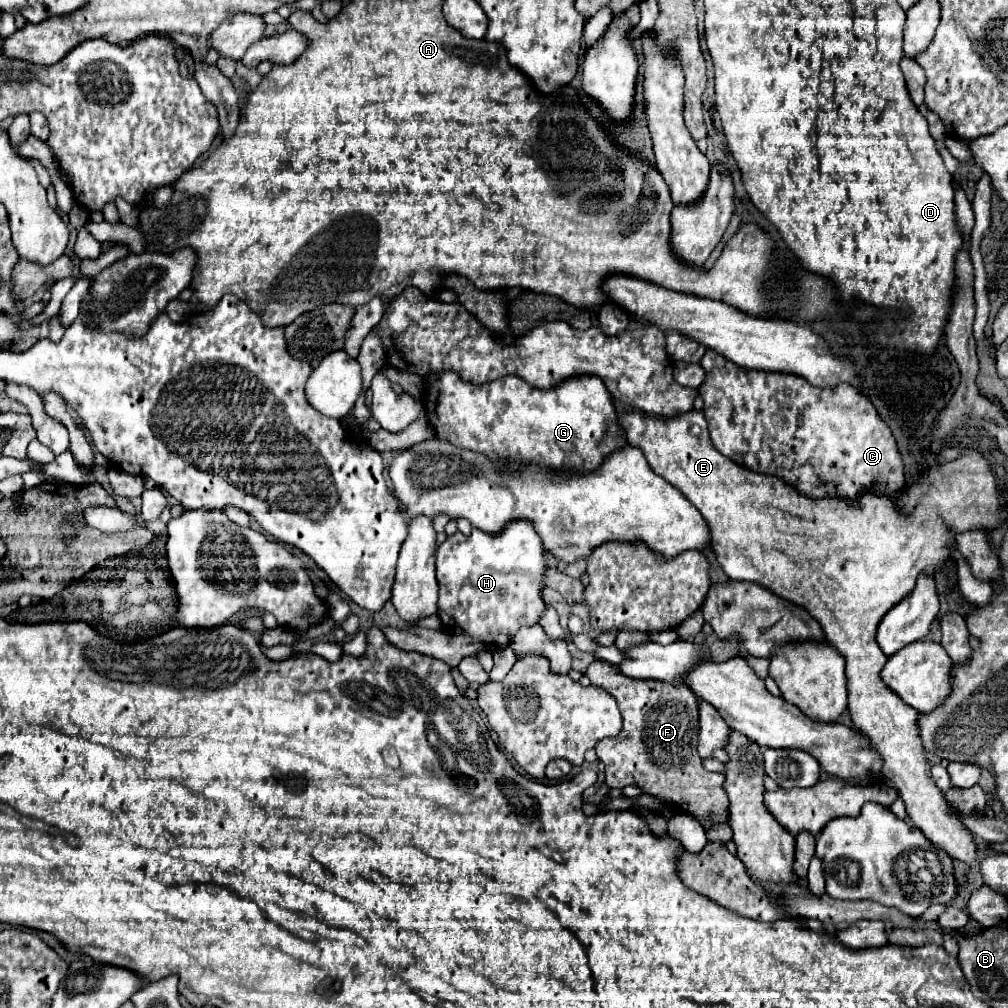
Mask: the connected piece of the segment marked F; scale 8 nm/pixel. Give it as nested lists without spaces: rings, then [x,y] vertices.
[[[598,660],[590,664],[586,676],[592,686],[616,698],[624,720],[624,728],[616,738],[606,738],[596,744],[598,760],[606,766],[606,786],[640,786],[644,794],[694,816],[704,830],[708,830],[710,824],[718,824],[718,804],[722,804],[718,780],[724,780],[724,774],[706,772],[696,752],[698,698],[694,692],[680,682],[632,680],[618,674],[612,664]]]

